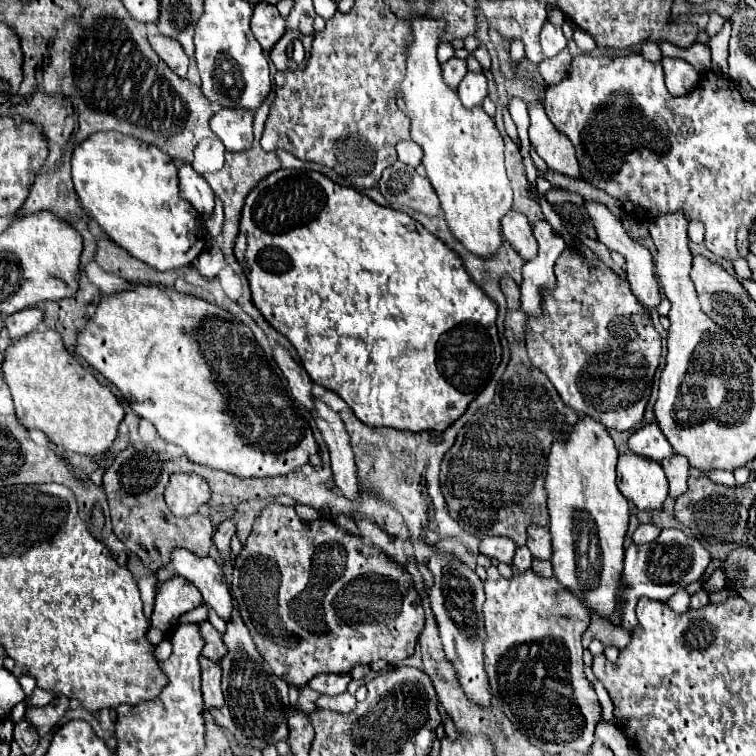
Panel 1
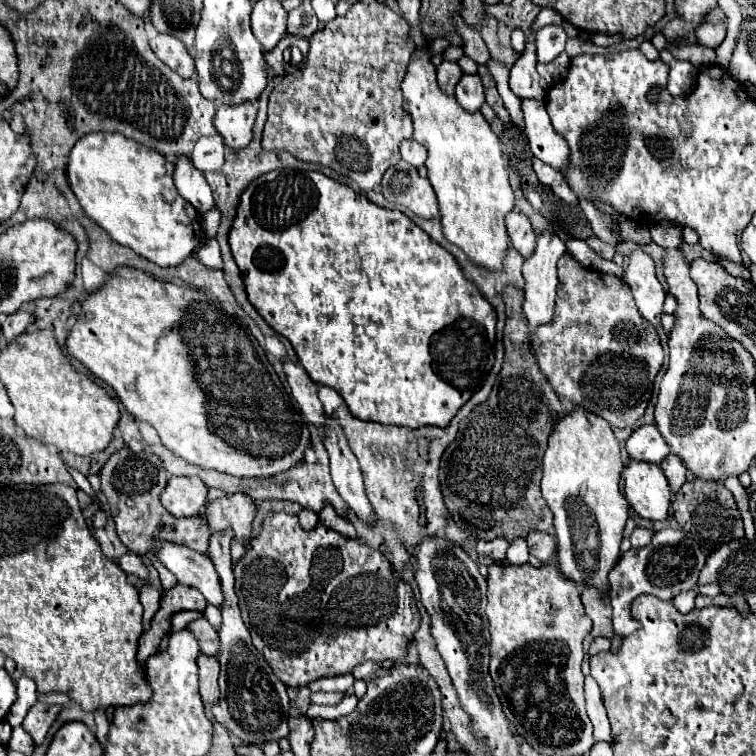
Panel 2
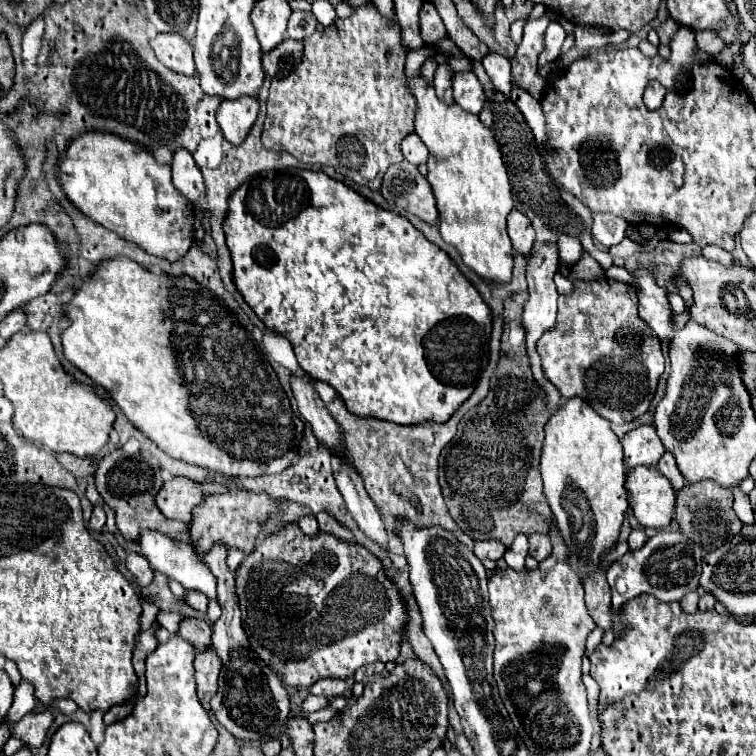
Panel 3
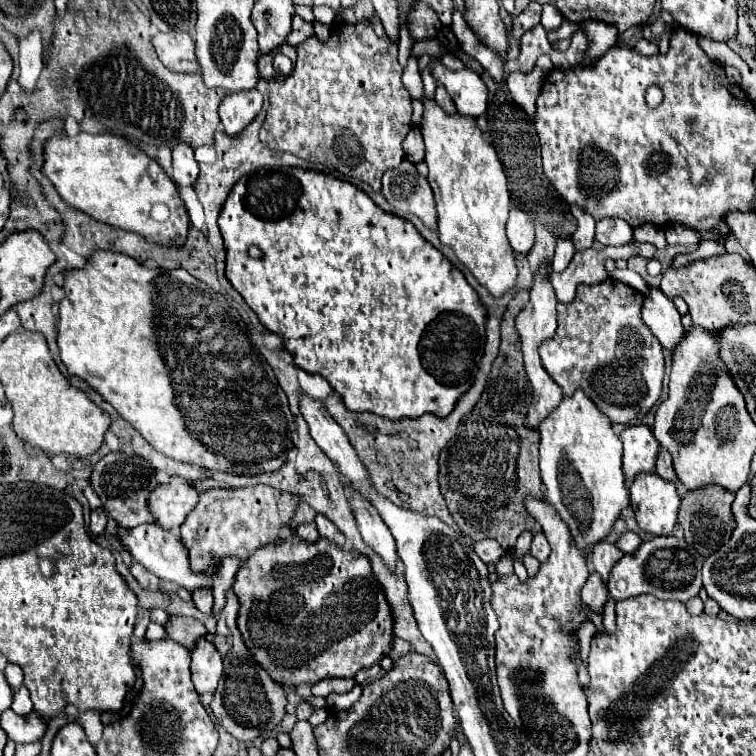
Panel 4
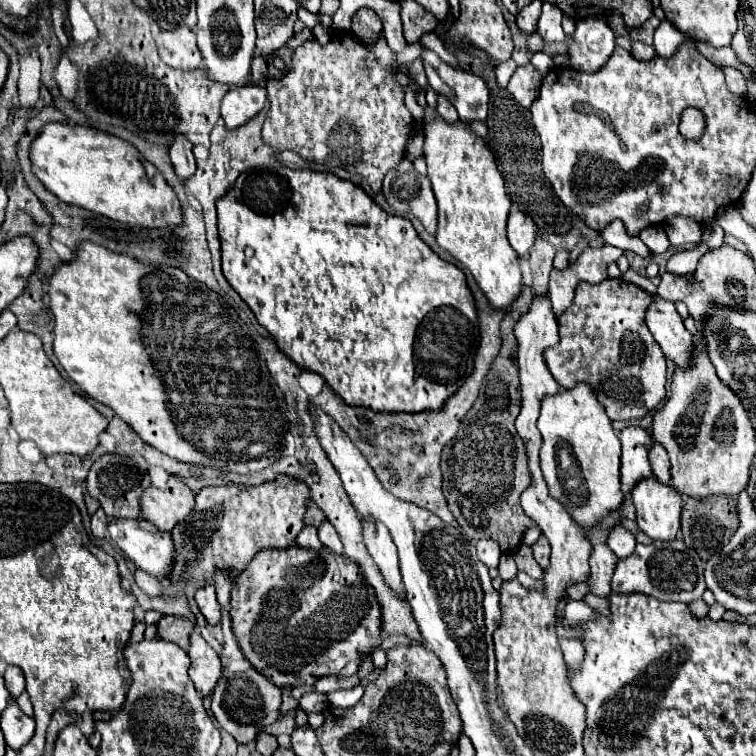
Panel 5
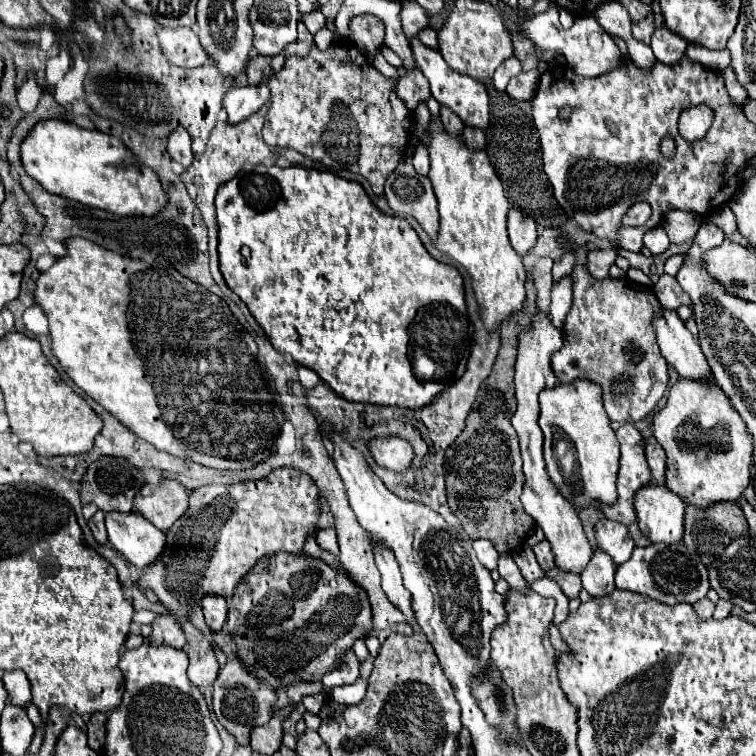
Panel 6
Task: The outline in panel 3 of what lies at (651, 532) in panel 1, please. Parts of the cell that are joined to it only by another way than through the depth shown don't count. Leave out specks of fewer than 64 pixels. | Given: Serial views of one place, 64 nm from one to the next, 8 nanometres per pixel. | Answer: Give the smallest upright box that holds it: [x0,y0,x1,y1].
[628,528,646,550]

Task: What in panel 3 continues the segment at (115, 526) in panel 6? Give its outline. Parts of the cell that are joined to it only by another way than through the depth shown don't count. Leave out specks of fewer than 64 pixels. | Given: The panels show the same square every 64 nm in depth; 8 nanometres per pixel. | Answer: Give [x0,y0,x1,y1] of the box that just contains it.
[136,530,216,598]

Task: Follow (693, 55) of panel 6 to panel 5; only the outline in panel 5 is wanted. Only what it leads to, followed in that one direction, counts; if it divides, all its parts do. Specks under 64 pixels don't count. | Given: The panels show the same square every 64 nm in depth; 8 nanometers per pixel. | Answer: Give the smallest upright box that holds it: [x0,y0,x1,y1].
[696,44,750,78]

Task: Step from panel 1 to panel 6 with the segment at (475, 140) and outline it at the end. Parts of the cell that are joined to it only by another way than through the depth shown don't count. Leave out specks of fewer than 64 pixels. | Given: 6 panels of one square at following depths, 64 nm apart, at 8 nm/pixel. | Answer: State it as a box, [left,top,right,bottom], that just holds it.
[430,132,528,330]

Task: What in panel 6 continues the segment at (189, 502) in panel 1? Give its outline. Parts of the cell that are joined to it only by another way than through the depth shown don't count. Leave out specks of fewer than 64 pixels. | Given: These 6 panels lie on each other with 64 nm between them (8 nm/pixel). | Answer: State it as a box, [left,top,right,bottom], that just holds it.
[134,480,188,530]

